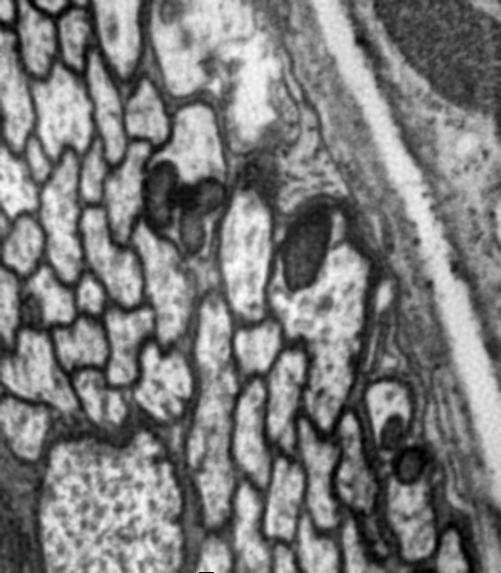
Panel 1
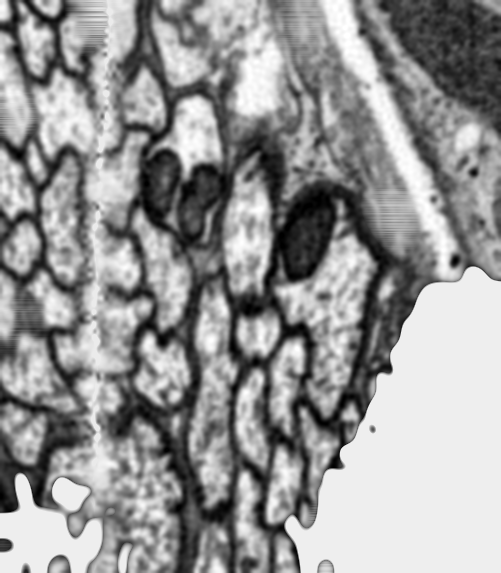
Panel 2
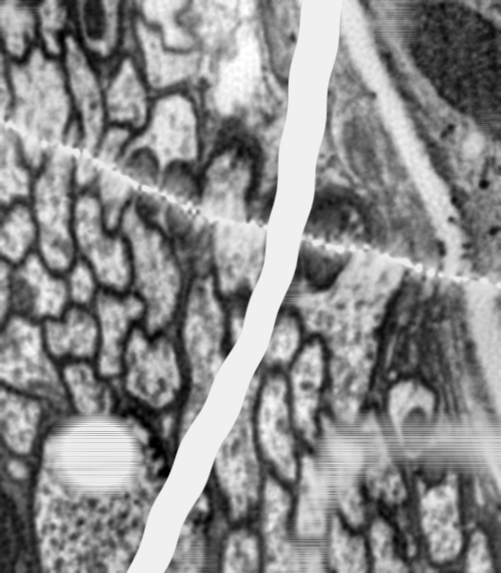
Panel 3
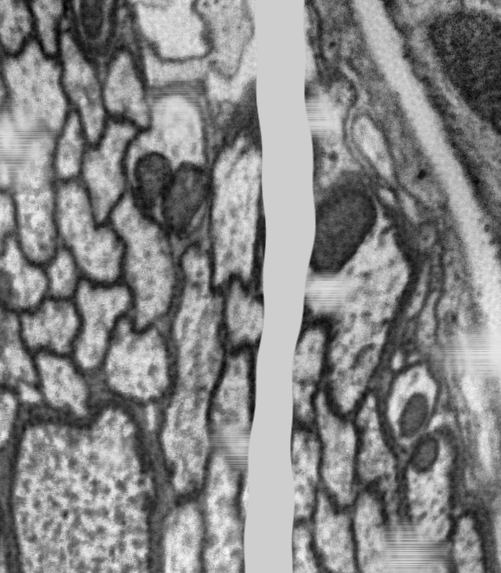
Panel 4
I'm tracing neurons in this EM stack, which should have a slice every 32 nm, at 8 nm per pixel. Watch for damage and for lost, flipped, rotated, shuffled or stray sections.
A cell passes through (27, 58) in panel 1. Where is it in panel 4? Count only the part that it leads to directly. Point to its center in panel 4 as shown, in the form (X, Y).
(14, 23)

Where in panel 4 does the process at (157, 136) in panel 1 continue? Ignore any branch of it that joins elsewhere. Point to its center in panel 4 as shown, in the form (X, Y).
(125, 97)

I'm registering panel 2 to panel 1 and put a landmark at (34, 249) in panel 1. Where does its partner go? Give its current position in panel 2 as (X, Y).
(34, 257)

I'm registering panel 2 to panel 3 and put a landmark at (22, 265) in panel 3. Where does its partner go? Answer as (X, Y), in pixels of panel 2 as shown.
(28, 274)

